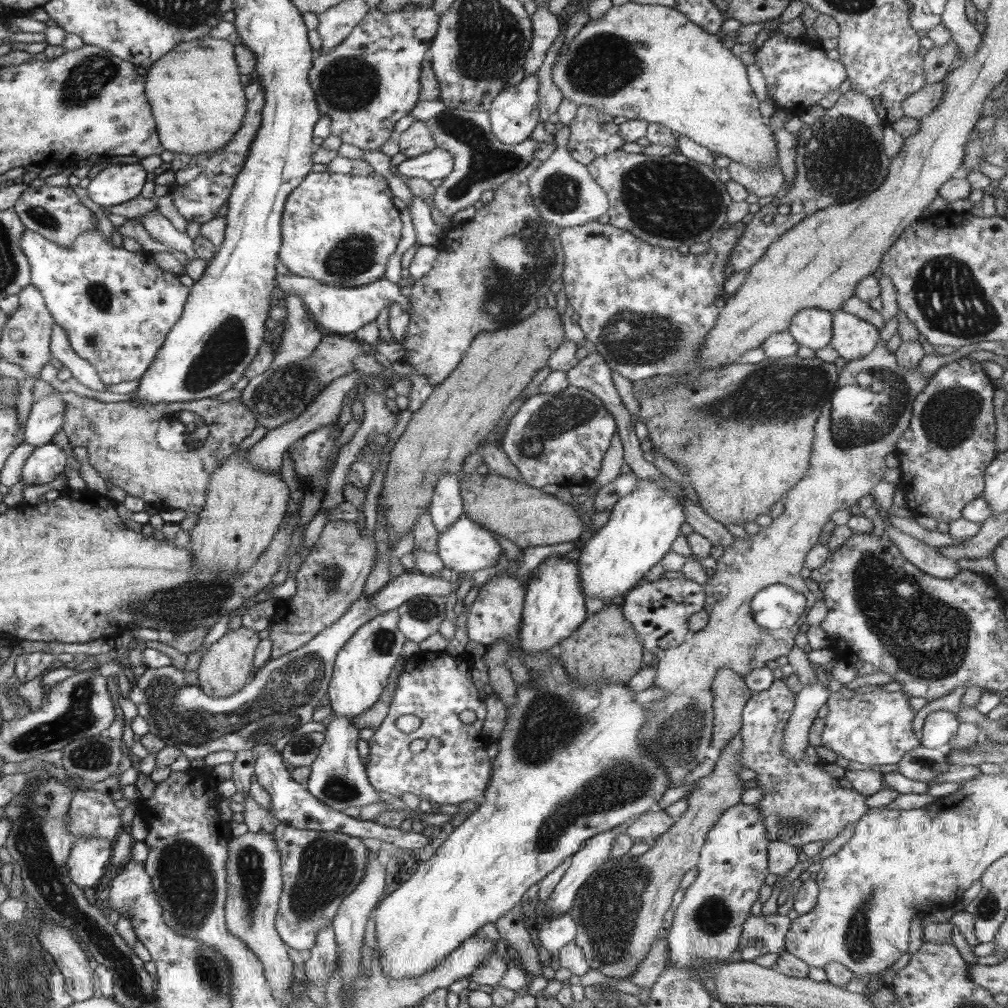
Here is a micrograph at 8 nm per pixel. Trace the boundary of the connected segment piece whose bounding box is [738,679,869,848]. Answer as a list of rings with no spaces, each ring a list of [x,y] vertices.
[[[775,680],[770,688],[763,691],[752,691],[751,697],[748,699],[742,713],[742,727],[738,738],[742,740],[741,748],[741,764],[743,768],[748,768],[752,772],[756,772],[755,778],[760,790],[764,791],[762,800],[757,802],[757,811],[764,823],[767,839],[786,841],[795,847],[802,847],[808,842],[830,842],[836,836],[840,836],[840,832],[855,824],[868,811],[866,804],[867,796],[860,794],[853,788],[843,788],[838,778],[822,769],[823,761],[818,757],[818,752],[814,746],[806,746],[805,755],[799,761],[789,761],[789,758],[783,751],[782,739],[784,739],[784,727],[788,725],[788,718],[792,714],[795,705],[795,692],[792,692],[788,685],[780,680]]]

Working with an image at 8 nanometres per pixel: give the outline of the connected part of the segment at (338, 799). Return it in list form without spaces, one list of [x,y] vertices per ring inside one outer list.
[[[333,714],[334,718],[326,726],[324,741],[318,749],[317,757],[309,766],[311,773],[305,782],[306,790],[326,806],[342,812],[350,806],[363,807],[369,804],[383,804],[377,790],[370,784],[365,764],[362,763],[357,741],[360,739],[360,730],[352,725],[348,716]]]

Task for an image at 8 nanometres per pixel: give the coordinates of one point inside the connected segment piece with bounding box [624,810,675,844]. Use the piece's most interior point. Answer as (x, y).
(648, 827)

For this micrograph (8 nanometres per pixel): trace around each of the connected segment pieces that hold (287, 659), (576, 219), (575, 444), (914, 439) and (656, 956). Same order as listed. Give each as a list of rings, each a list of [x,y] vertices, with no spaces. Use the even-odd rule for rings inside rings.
[[[405,571],[390,580],[380,593],[370,597],[362,596],[354,601],[348,613],[302,648],[270,659],[258,670],[253,680],[236,694],[212,698],[198,685],[178,686],[178,674],[174,674],[178,670],[170,665],[147,668],[139,678],[131,682],[129,702],[136,704],[138,714],[150,725],[149,734],[162,739],[167,746],[180,749],[189,761],[200,760],[222,750],[235,753],[253,750],[259,742],[274,743],[287,732],[294,733],[302,725],[313,722],[314,709],[329,704],[327,692],[336,655],[366,622],[378,614],[397,610],[414,596],[435,595],[447,598],[460,587],[461,582],[459,577],[457,582],[448,582],[443,577]]]
[[[568,127],[556,131],[554,138],[557,142],[557,150],[528,180],[534,206],[537,206],[541,217],[562,229],[597,221],[610,206],[608,195],[594,181],[587,167],[570,157],[567,147],[568,136]]]
[[[569,385],[558,393],[539,393],[526,399],[509,421],[499,444],[528,486],[590,485],[616,430],[615,417],[597,396]]]
[[[962,357],[941,366],[929,378],[928,386],[916,396],[906,433],[897,440],[895,453],[900,460],[900,488],[907,502],[906,508],[915,515],[932,516],[942,522],[962,517],[962,509],[975,498],[984,496],[985,470],[996,458],[994,394],[996,387],[982,368],[982,362]]]
[[[659,937],[651,944],[651,949],[648,951],[646,958],[629,978],[630,981],[640,987],[640,990],[651,988],[666,968],[666,960],[668,960],[669,955],[668,948],[669,944],[665,938]]]

